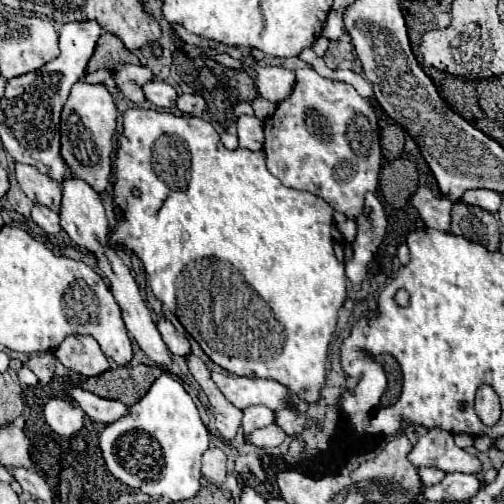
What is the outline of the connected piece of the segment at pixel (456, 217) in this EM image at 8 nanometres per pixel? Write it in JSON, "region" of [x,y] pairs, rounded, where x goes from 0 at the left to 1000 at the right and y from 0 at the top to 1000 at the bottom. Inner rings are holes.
{"region":[[[897,405],[897,464],[913,464],[929,476],[960,484],[968,496],[988,496],[992,484],[992,444],[980,425],[960,421],[960,413],[937,413],[933,405]]]}

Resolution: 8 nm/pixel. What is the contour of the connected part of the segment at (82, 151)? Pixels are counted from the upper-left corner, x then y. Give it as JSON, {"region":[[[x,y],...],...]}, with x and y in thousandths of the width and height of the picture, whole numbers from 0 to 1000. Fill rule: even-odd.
{"region":[[[155,159],[123,214],[123,310],[139,333],[167,353],[190,381],[206,381],[218,361],[226,258],[230,258],[230,210],[206,167],[175,167]]]}

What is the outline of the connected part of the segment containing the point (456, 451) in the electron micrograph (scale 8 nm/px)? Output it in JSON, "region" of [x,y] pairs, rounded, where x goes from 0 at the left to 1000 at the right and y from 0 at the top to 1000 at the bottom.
{"region":[[[857,849],[833,865],[817,885],[817,897],[810,897],[810,913],[817,913],[817,921],[829,929],[853,925],[881,937],[944,940],[952,933],[952,913],[929,893],[909,889],[897,861],[877,849]]]}

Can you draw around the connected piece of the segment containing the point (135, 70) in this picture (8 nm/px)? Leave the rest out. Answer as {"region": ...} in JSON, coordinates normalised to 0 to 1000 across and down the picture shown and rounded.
{"region":[[[238,127],[226,143],[226,159],[234,179],[258,194],[266,206],[286,206],[286,183],[282,171],[302,159],[302,143],[290,131],[270,131],[270,127]]]}

